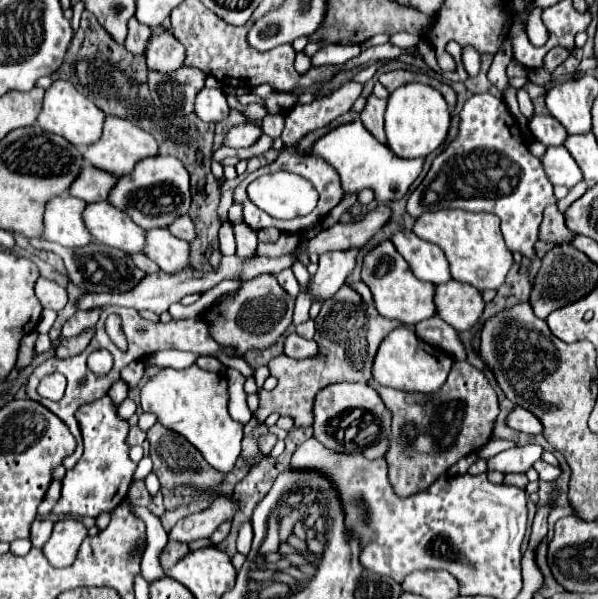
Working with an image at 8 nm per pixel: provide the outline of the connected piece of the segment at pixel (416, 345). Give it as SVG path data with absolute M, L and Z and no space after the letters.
M401 325L381 343L373 363L373 377L383 387L393 387L409 393L435 393L447 381L451 365L453 359L447 353L433 345L425 345L425 341L421 341L413 329Z

